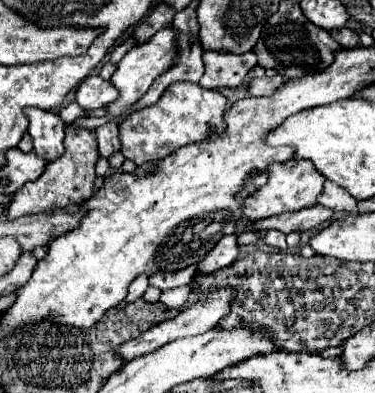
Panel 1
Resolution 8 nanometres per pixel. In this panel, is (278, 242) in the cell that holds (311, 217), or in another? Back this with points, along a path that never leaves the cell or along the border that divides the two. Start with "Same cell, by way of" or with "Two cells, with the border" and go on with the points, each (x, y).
Two cells, with the border (263, 233), (270, 231), (271, 229), (274, 229), (277, 231), (282, 231), (283, 233), (285, 233), (286, 236)

